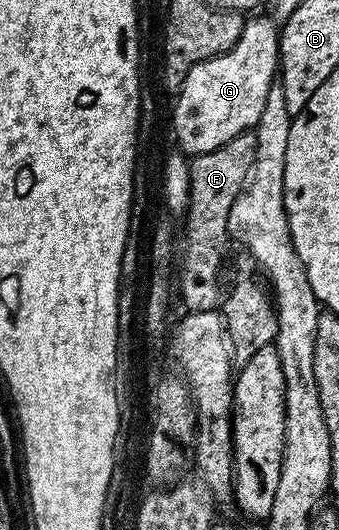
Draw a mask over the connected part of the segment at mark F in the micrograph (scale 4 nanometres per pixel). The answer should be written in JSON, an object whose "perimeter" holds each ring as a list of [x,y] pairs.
{"perimeter":[[[253,131],[242,132],[232,142],[224,142],[216,150],[203,156],[193,157],[190,165],[190,208],[186,211],[186,245],[182,248],[182,269],[176,272],[176,290],[182,294],[185,306],[192,312],[213,312],[219,307],[224,296],[224,288],[218,285],[218,271],[222,268],[222,255],[228,241],[228,212],[241,194],[250,178],[252,162],[256,158],[256,138]]]}

